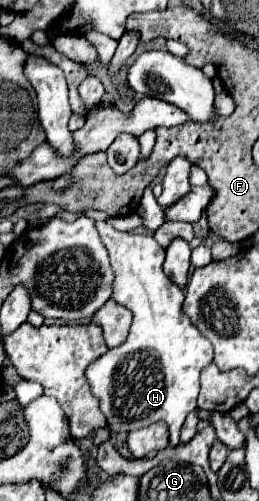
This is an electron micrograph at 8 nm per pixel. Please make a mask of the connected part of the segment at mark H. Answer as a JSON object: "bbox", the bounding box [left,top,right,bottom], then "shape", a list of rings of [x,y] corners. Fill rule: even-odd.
{"bbox":[86,223,214,445],"shape":[[[98,223],[96,227],[108,249],[114,271],[112,299],[128,307],[134,321],[122,345],[108,349],[98,361],[92,361],[86,367],[86,379],[94,397],[100,401],[106,425],[114,433],[130,433],[156,421],[164,421],[170,429],[170,445],[178,445],[186,415],[198,407],[198,375],[214,359],[212,345],[182,313],[186,293],[184,289],[178,289],[162,269],[164,247],[146,233],[122,233],[106,223]]]}

